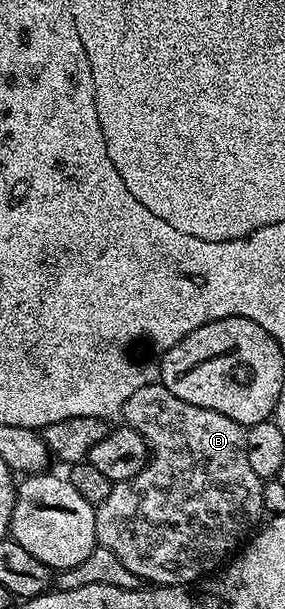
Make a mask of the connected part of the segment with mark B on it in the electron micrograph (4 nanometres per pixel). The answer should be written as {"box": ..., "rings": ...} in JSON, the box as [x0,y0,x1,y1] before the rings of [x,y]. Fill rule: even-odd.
{"box":[95,382,265,586],"rings":[[[162,382],[146,384],[141,386],[141,390],[136,390],[130,396],[129,402],[125,402],[121,419],[123,419],[122,423],[126,427],[137,430],[137,434],[141,434],[141,438],[149,446],[149,455],[147,464],[141,470],[141,474],[137,474],[128,480],[112,483],[109,498],[105,498],[105,502],[101,502],[95,508],[95,538],[98,547],[113,550],[113,554],[117,554],[117,562],[121,562],[121,566],[125,566],[125,570],[133,570],[133,574],[140,582],[146,582],[151,586],[194,585],[198,581],[195,580],[198,576],[204,575],[203,577],[206,577],[211,574],[206,574],[206,572],[213,571],[215,567],[218,569],[252,535],[253,529],[260,523],[260,521],[258,522],[259,515],[263,516],[265,512],[262,504],[264,481],[260,480],[257,474],[253,474],[253,470],[249,466],[247,433],[244,425],[233,422],[233,418],[225,418],[225,414],[217,414],[217,410],[205,410],[201,406],[193,406],[189,402],[177,398],[177,394],[173,394]],[[155,420],[167,421],[155,428]]]}

